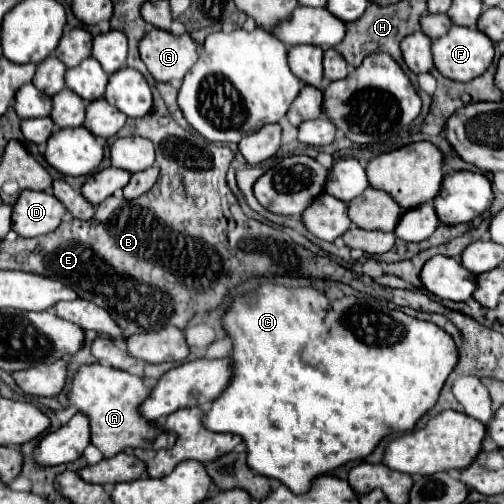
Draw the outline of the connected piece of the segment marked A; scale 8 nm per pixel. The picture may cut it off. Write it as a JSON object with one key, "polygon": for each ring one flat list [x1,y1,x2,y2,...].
{"polygon":[[94,362,94,364,84,364,74,372,68,400,78,412,88,416,92,444,104,456,112,456,126,448,162,450,162,448,172,446,172,442,176,440,174,434,156,430,138,414,138,406,144,402,148,394,150,394,150,388,144,386,144,380,140,376,132,376,124,370,116,370,112,366]]}

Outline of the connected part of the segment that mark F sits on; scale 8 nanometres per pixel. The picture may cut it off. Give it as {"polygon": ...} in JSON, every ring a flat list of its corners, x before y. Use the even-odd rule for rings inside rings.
{"polygon":[[452,26,444,38,434,40,436,68,456,82,468,82,488,70,494,60,492,40,478,28]]}

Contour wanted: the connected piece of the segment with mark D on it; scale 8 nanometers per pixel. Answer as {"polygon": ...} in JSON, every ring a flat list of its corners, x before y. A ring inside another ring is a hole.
{"polygon":[[24,190,24,194,20,194,20,198,14,204,12,230,18,236,26,238,44,236,60,226,64,214,66,208,58,202,54,194]]}

